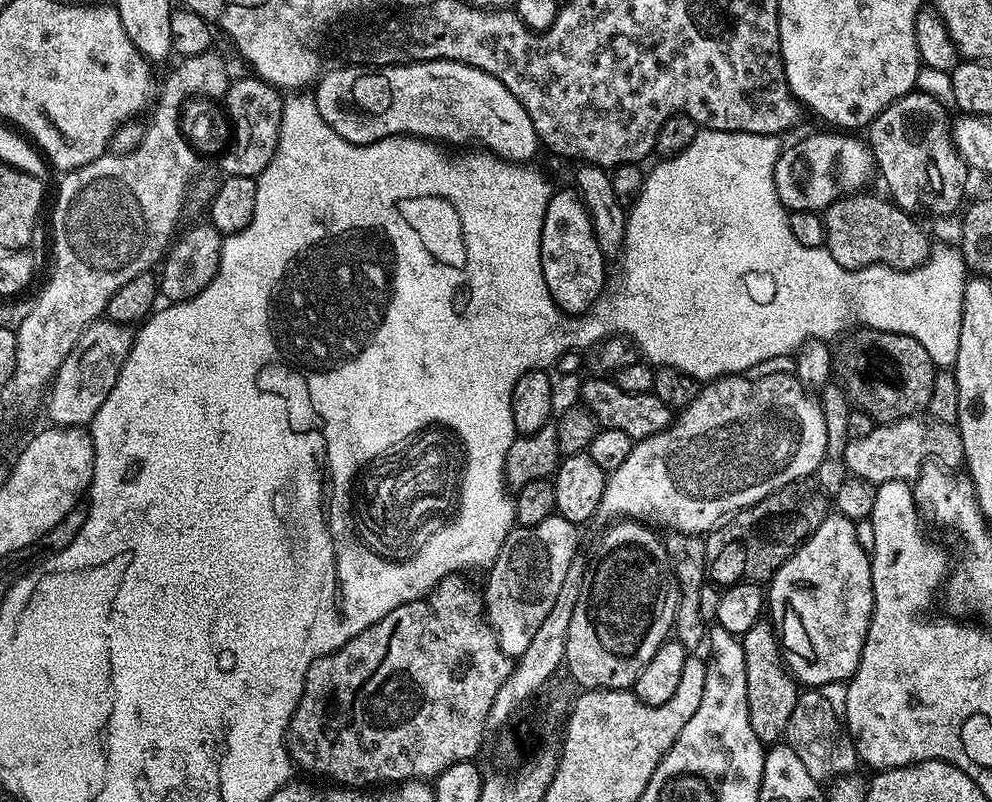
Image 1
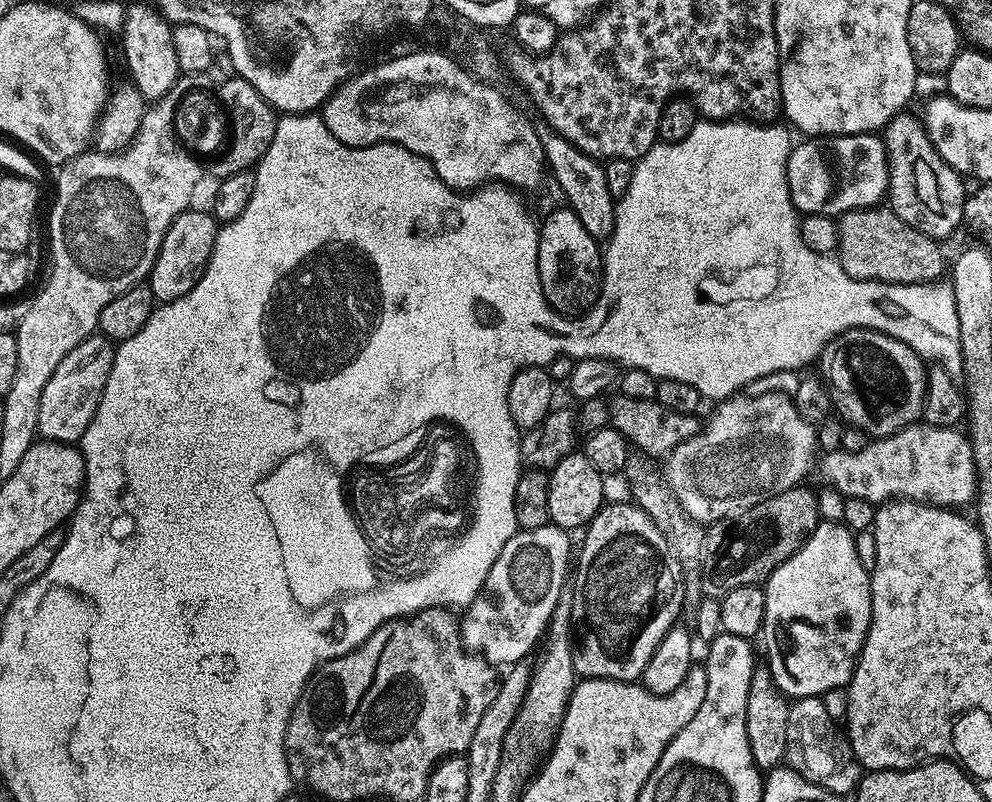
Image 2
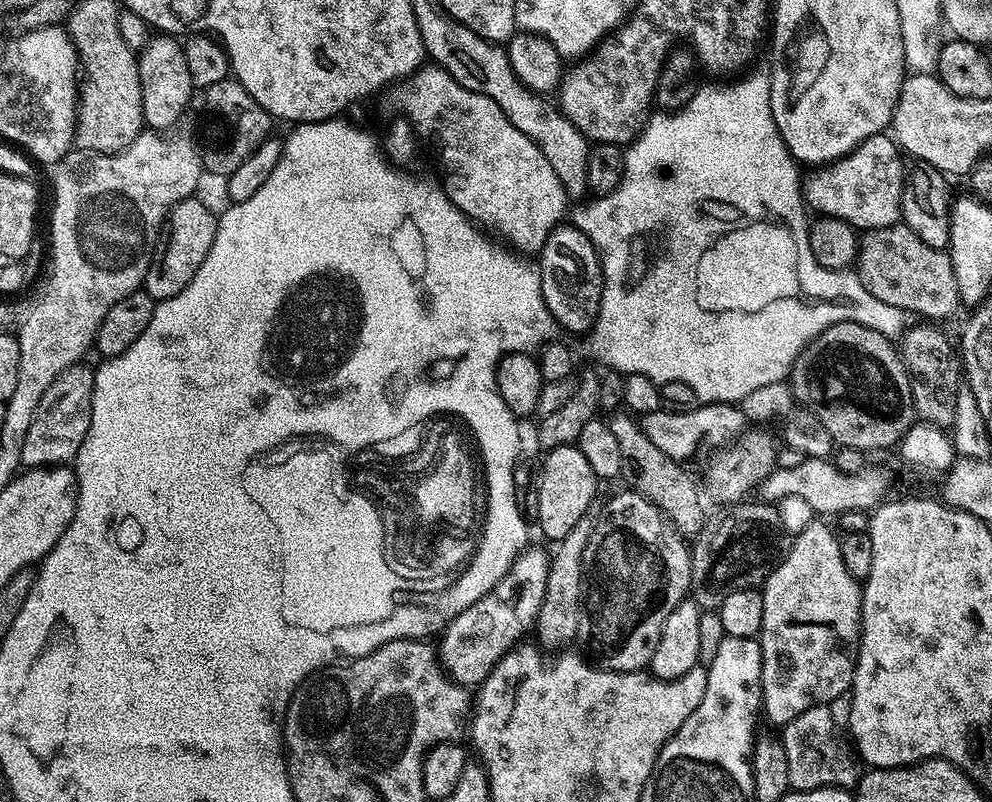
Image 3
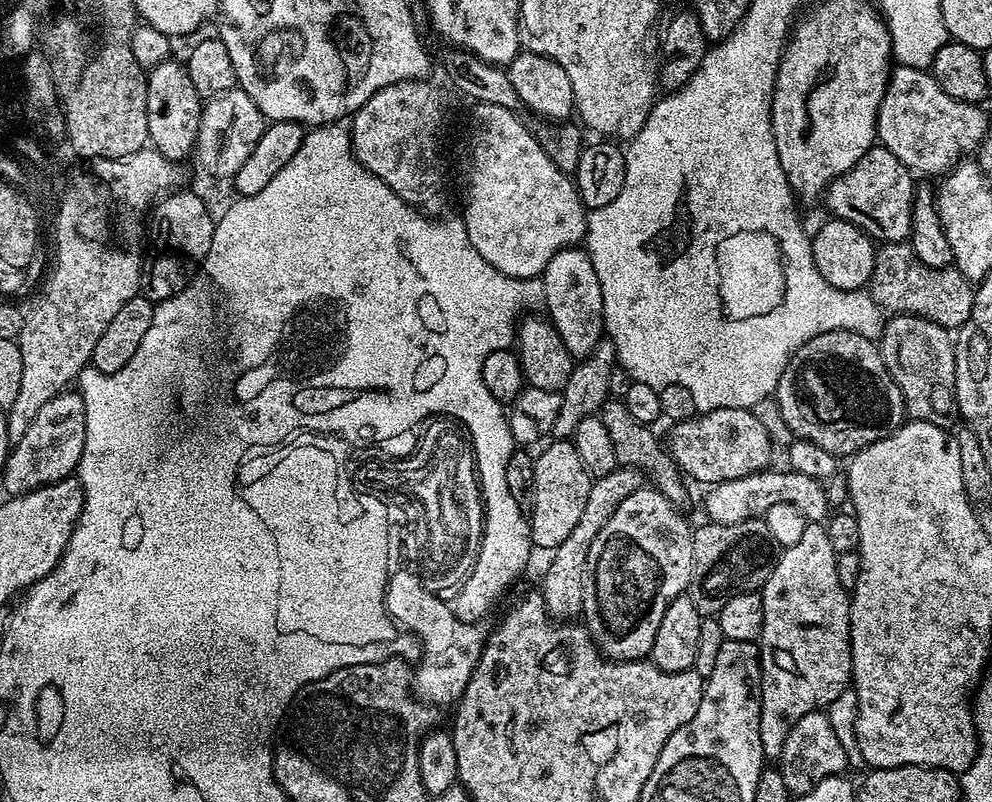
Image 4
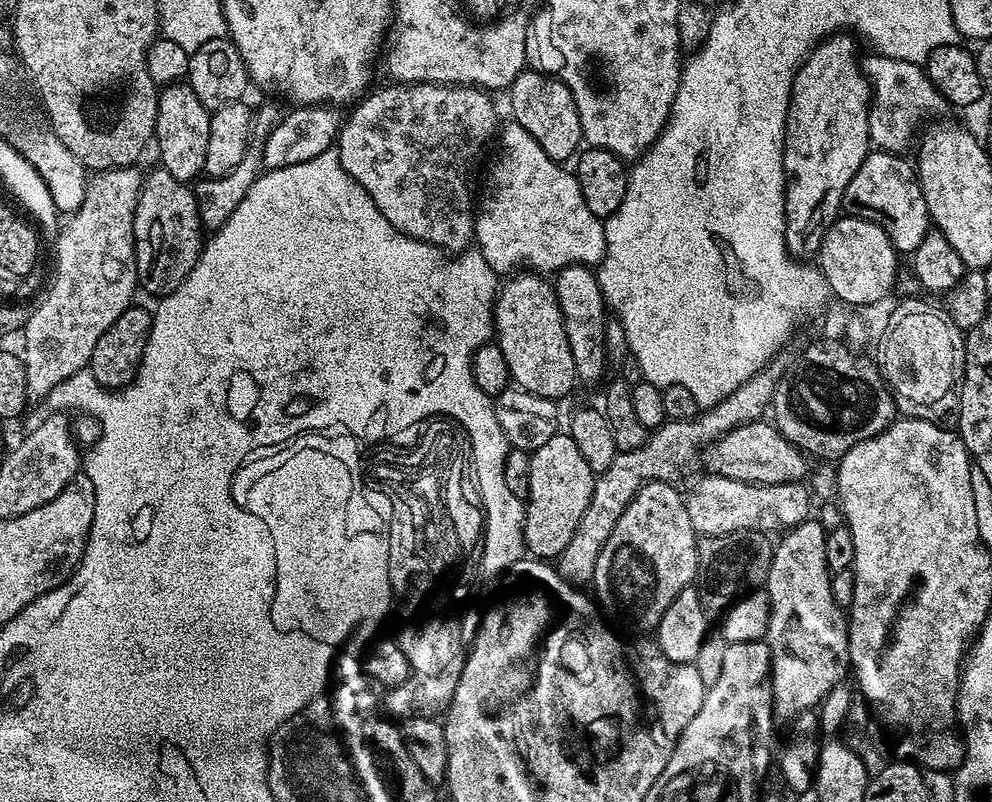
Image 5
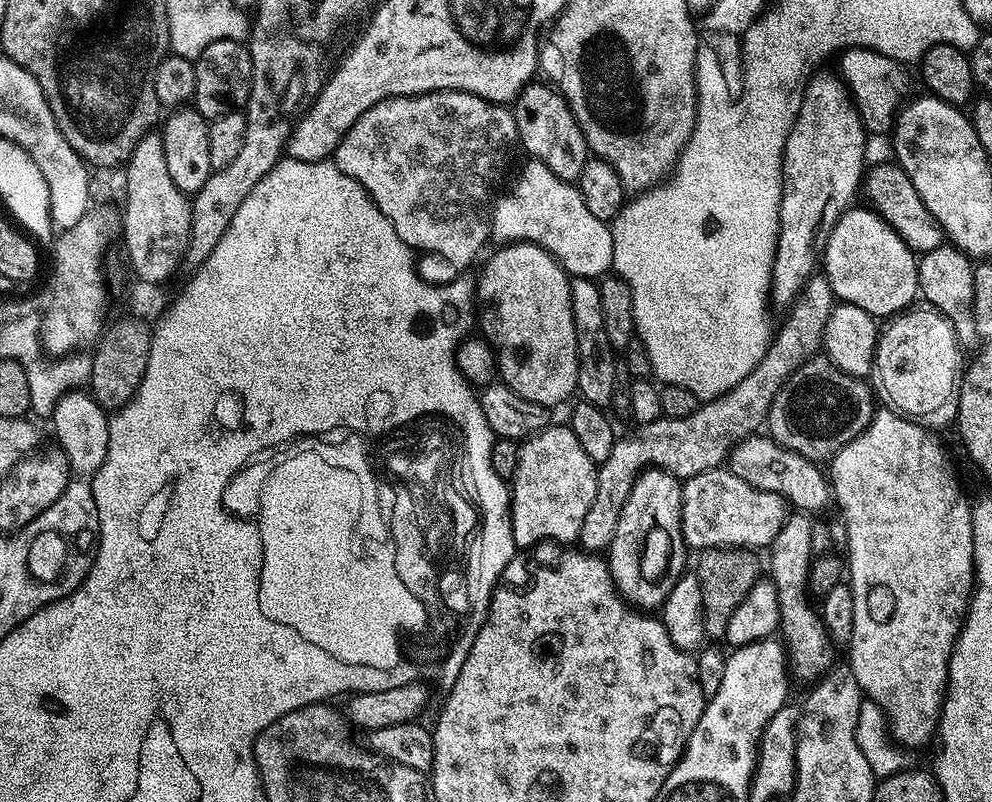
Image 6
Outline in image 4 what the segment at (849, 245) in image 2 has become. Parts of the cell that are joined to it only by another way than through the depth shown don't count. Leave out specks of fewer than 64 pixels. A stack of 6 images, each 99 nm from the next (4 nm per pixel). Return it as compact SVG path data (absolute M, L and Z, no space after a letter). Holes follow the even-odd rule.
M884 242L877 247L870 295L889 313L924 316L949 330L958 330L968 321L976 297L973 281L967 280L955 266L931 268L914 254L908 242Z

